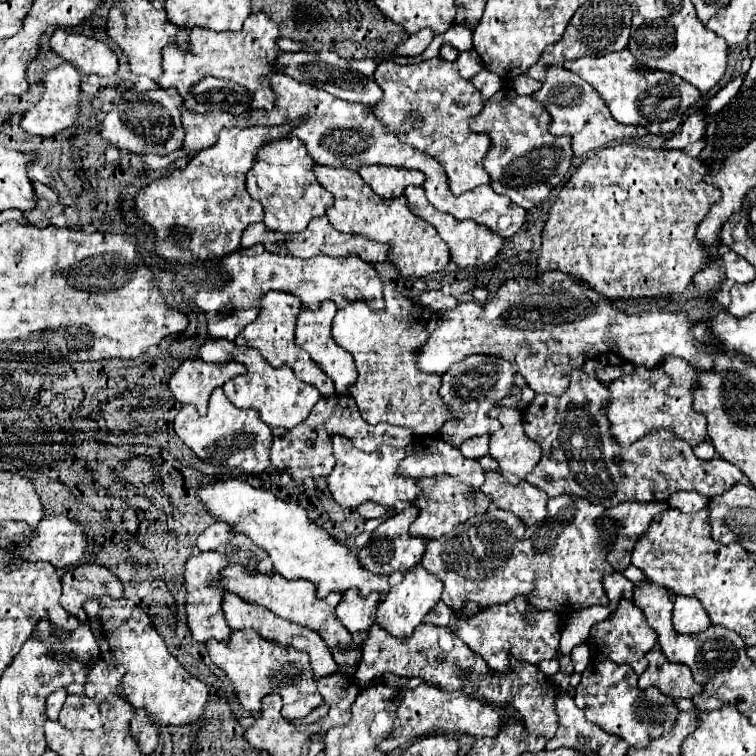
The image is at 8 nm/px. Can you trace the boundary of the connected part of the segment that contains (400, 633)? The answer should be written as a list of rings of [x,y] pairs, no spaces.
[[[418,567],[416,571],[408,571],[404,579],[396,587],[392,587],[386,599],[378,605],[376,625],[380,625],[394,637],[408,637],[440,601],[440,593],[442,593],[442,581],[436,575],[424,571],[422,567]]]

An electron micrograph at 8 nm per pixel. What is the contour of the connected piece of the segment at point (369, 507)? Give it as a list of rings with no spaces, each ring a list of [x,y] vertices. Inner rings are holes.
[[[364,503],[358,507],[358,513],[364,519],[382,519],[388,513],[388,507],[384,505],[376,505],[376,503]]]

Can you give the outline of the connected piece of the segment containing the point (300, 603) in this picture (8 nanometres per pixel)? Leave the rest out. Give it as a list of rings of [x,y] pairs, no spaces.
[[[228,563],[220,571],[218,587],[224,589],[224,591],[236,593],[244,601],[250,601],[254,605],[262,605],[262,607],[270,609],[274,615],[280,615],[282,619],[294,621],[294,623],[298,623],[302,627],[308,627],[308,629],[316,631],[320,637],[324,637],[324,641],[332,649],[336,665],[346,665],[346,663],[354,665],[354,663],[360,661],[360,649],[356,649],[352,645],[348,629],[344,629],[344,625],[340,625],[340,621],[336,621],[336,617],[332,613],[332,609],[340,603],[342,593],[330,593],[326,599],[318,599],[318,585],[312,583],[312,581],[308,581],[308,579],[288,581],[288,579],[280,577],[278,573],[266,577],[260,571],[250,571],[248,567],[236,565],[236,563]]]

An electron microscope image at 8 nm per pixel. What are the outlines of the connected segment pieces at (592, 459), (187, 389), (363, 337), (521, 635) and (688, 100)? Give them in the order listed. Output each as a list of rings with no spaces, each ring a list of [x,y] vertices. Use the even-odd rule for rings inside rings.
[[[574,369],[570,377],[570,387],[562,397],[554,401],[556,407],[544,407],[544,403],[536,403],[532,407],[530,403],[524,409],[524,431],[542,449],[542,459],[538,461],[534,471],[526,475],[526,481],[530,485],[542,489],[548,497],[574,493],[590,499],[594,505],[604,505],[606,509],[610,509],[624,501],[666,501],[670,495],[678,491],[698,491],[706,497],[712,497],[728,491],[730,485],[742,479],[742,471],[736,469],[732,463],[724,461],[722,457],[702,461],[692,453],[692,447],[688,443],[684,443],[678,437],[672,437],[672,433],[668,431],[648,435],[636,441],[636,445],[632,445],[630,449],[622,449],[620,445],[616,445],[616,441],[612,441],[612,435],[608,433],[604,401],[608,401],[608,389],[596,379],[596,375],[588,375],[582,369]]]
[[[200,359],[184,361],[170,377],[170,393],[182,405],[194,405],[200,415],[206,413],[208,397],[214,387],[244,373],[242,363],[204,363]]]
[[[394,283],[384,286],[383,295],[384,311],[372,311],[364,301],[356,301],[340,309],[332,321],[334,341],[352,353],[358,369],[356,385],[348,389],[348,395],[354,397],[364,421],[372,425],[390,423],[406,427],[416,435],[436,435],[450,419],[448,405],[438,395],[440,377],[430,377],[416,369],[416,345],[428,337],[428,313],[398,293]]]
[[[516,597],[502,605],[486,607],[480,615],[470,619],[458,619],[454,633],[478,655],[486,659],[486,663],[500,673],[508,671],[510,657],[520,661],[528,661],[536,665],[542,659],[556,657],[558,641],[560,641],[560,615],[556,611],[538,611],[532,609],[524,597]]]
[[[622,49],[620,53],[608,53],[604,57],[580,57],[576,61],[566,61],[564,67],[568,67],[572,73],[578,73],[600,93],[616,121],[640,125],[648,133],[656,135],[674,133],[684,119],[684,111],[700,97],[700,91],[682,77],[644,69],[644,65],[640,65],[628,49]],[[668,99],[670,103],[666,103]]]

